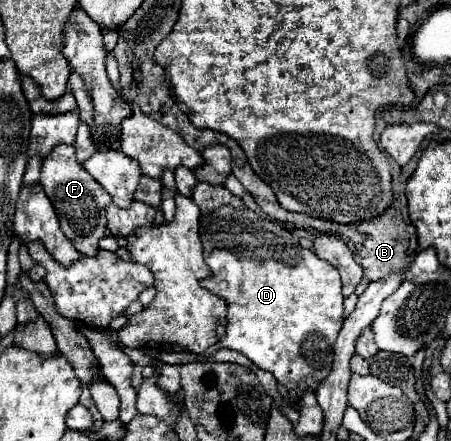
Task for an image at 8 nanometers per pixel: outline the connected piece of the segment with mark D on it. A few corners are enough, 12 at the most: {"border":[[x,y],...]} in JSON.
{"border":[[249,208],[201,214],[219,346],[325,380],[341,278]]}

